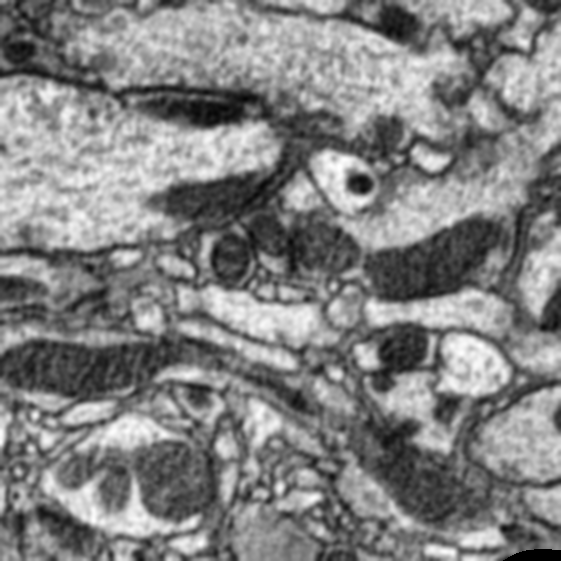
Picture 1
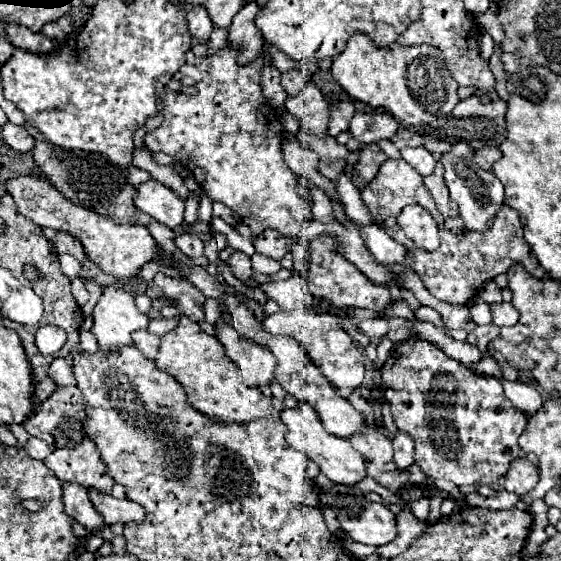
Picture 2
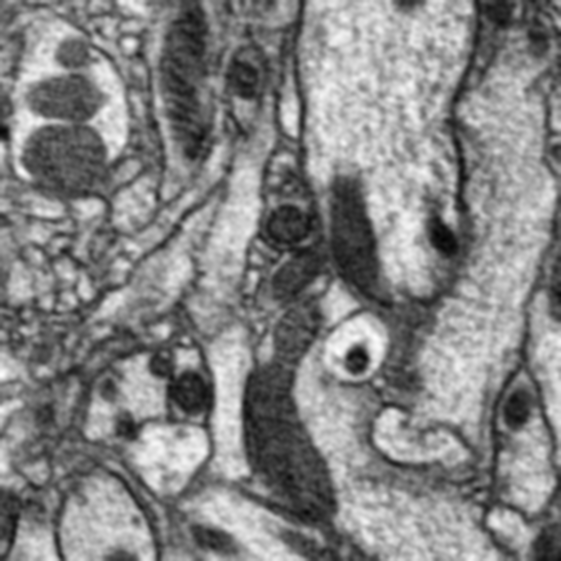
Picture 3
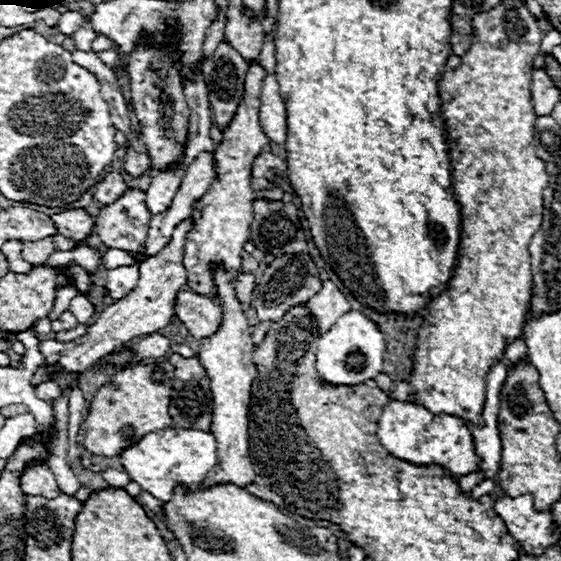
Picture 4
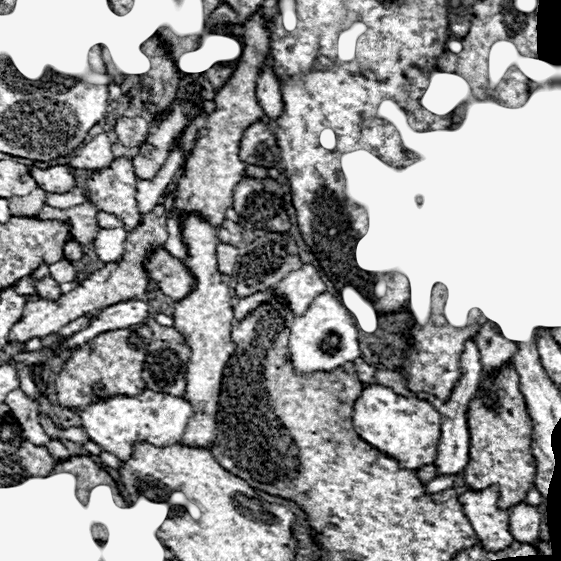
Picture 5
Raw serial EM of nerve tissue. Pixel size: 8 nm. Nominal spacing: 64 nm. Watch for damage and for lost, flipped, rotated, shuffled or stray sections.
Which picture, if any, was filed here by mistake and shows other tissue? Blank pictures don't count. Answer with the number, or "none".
2

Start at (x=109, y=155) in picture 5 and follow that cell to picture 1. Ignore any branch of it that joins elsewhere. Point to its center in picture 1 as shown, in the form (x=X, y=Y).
(x=162, y=404)

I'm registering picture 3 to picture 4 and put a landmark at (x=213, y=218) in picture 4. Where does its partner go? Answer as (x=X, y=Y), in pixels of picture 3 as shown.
(x=223, y=211)

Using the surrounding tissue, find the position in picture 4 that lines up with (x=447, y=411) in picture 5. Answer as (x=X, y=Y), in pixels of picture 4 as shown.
(x=475, y=422)

